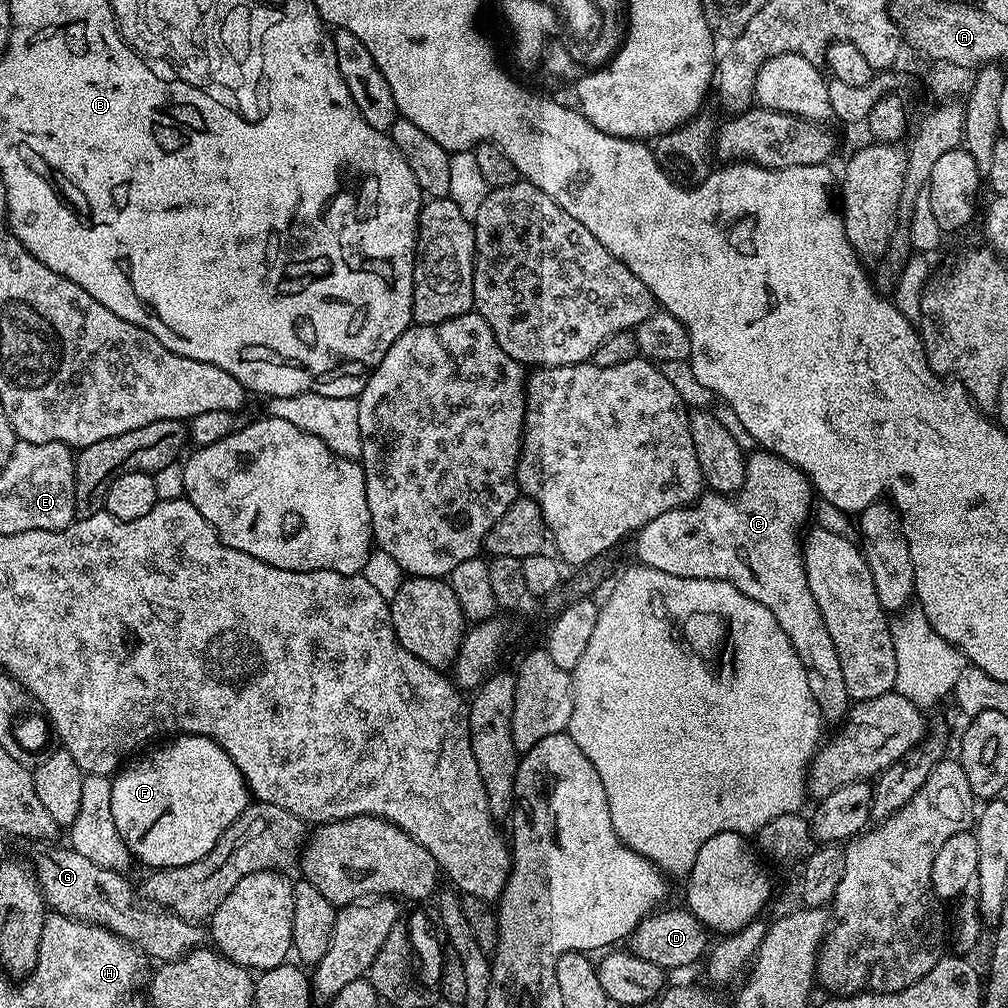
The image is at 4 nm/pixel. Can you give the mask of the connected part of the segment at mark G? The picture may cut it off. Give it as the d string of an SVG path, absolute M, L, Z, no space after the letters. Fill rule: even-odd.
M48 846L45 852L40 852L36 856L36 860L34 859L34 871L36 874L36 880L40 883L40 889L42 890L42 894L44 895L45 905L55 915L58 916L68 916L71 920L82 920L86 924L98 924L100 927L105 928L106 930L110 930L116 936L120 936L124 940L128 941L128 943L133 944L135 948L139 948L141 953L145 957L151 958L153 961L156 959L156 962L167 962L170 960L177 960L178 958L182 958L187 952L191 952L194 948L199 948L201 945L205 943L206 940L206 932L202 929L203 927L197 926L193 921L183 920L182 918L178 918L173 914L173 912L169 912L167 910L161 910L155 906L144 906L148 908L139 908L138 905L132 901L132 888L128 885L128 876L122 872L115 872L114 870L110 870L109 868L103 868L102 866L98 866L98 862L90 862L90 858L82 858L82 854L78 854L73 850L71 846L64 846L64 848L52 848L56 846Z

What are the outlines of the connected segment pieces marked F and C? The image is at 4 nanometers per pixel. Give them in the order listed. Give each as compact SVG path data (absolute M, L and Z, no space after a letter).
M187 734L177 735L173 740L176 740L173 744L168 744L141 760L133 759L127 767L111 777L110 811L114 814L114 826L118 826L118 834L133 857L139 863L141 860L142 863L149 864L149 869L152 870L177 868L198 862L198 858L206 858L206 854L214 850L218 838L222 838L224 831L248 809L250 803L248 781L244 779L230 754L226 754L226 750L218 746L218 742L214 742L209 736Z
M756 450L753 456L751 453L747 457L744 484L736 492L725 494L708 490L694 503L666 510L666 514L658 514L658 518L646 522L646 526L642 526L634 536L635 559L648 568L662 570L678 578L730 582L742 590L746 598L762 602L762 606L774 614L776 624L786 634L786 638L790 638L798 654L798 662L802 662L806 670L806 682L810 684L810 694L814 694L814 702L821 717L825 721L840 722L847 717L850 707L846 682L842 678L842 662L838 662L838 650L834 646L834 638L830 638L830 633L826 631L826 622L822 622L818 602L814 602L814 594L810 594L810 582L806 582L804 569L802 533L809 523L807 520L810 520L813 508L814 489L804 472L772 452Z

